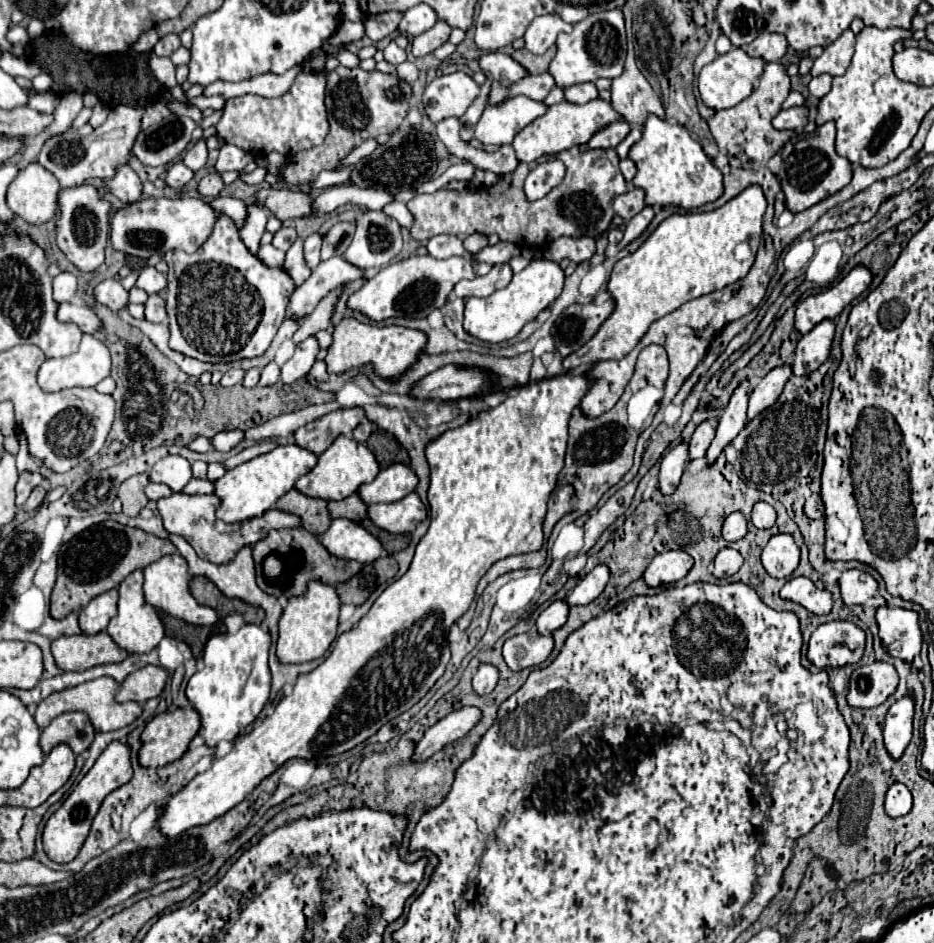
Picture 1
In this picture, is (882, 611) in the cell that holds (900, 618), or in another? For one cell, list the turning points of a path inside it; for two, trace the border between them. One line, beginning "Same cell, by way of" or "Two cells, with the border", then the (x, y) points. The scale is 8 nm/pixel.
Same cell, by way of (882, 618)

